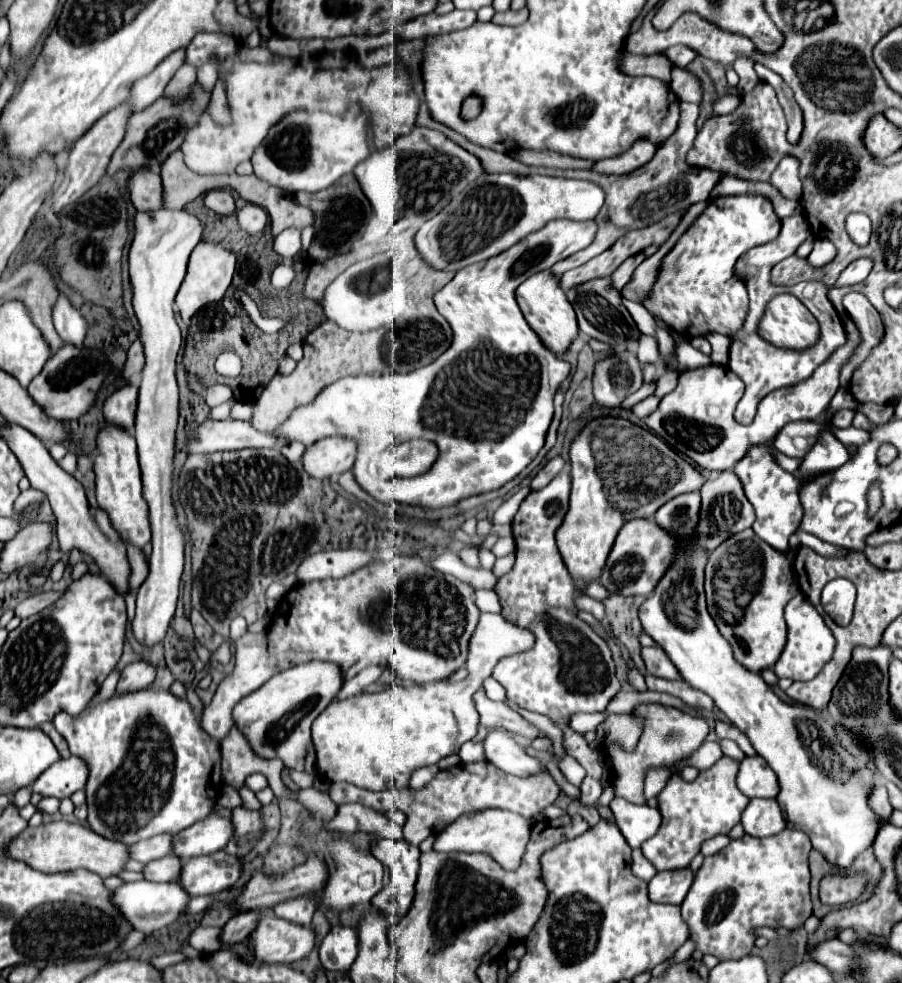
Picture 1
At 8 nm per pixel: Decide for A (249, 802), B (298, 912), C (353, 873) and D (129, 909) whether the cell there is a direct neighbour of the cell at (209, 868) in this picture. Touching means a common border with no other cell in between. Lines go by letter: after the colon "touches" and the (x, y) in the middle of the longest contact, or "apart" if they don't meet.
A: apart
B: apart
C: apart
D: touches (182, 888)

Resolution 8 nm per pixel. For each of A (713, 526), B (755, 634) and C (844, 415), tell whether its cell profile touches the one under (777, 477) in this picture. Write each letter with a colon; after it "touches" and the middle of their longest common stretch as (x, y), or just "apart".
A: touches (746, 496)
B: touches (768, 543)
C: apart

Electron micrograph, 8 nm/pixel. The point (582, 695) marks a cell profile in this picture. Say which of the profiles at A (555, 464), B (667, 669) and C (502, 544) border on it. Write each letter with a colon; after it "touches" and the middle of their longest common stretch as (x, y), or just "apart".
A: touches (549, 481)
B: apart
C: touches (514, 542)

